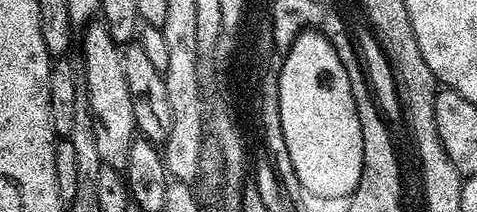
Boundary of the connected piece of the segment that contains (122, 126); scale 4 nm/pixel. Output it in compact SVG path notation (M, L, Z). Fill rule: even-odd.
M96 19L83 30L84 38L79 38L80 57L84 60L82 83L88 92L88 106L94 123L94 140L103 164L112 169L124 170L126 159L130 159L130 147L138 136L134 119L134 103L130 103L130 86L126 84L126 71L122 71L124 54L108 34L108 26Z

